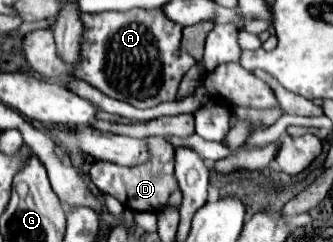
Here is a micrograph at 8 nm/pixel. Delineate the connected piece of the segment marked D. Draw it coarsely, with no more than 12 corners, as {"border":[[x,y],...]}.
{"border":[[144,140],[152,162],[98,160],[90,178],[134,212],[160,212],[178,190],[174,146]]}

